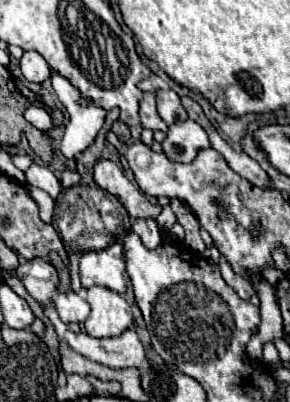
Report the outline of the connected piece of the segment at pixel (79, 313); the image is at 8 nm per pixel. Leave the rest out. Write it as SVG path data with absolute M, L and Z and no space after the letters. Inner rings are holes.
M70 291L70 293L56 293L54 305L56 305L58 315L60 315L60 319L64 323L76 321L76 323L82 325L88 319L88 315L90 315L88 301L84 299L84 295L74 293L74 291Z

